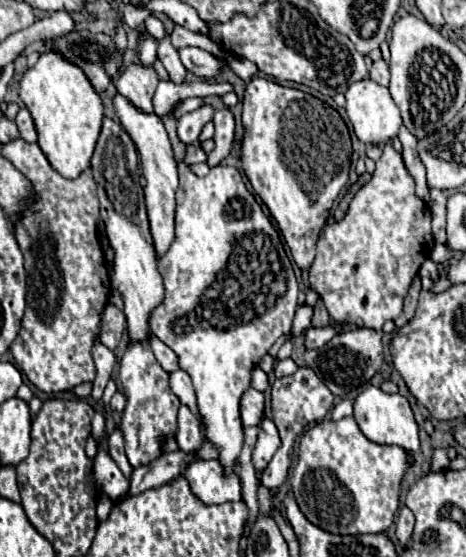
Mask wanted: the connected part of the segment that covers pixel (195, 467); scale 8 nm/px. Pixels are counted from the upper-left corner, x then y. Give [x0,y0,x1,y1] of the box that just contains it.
[185,460,243,504]

